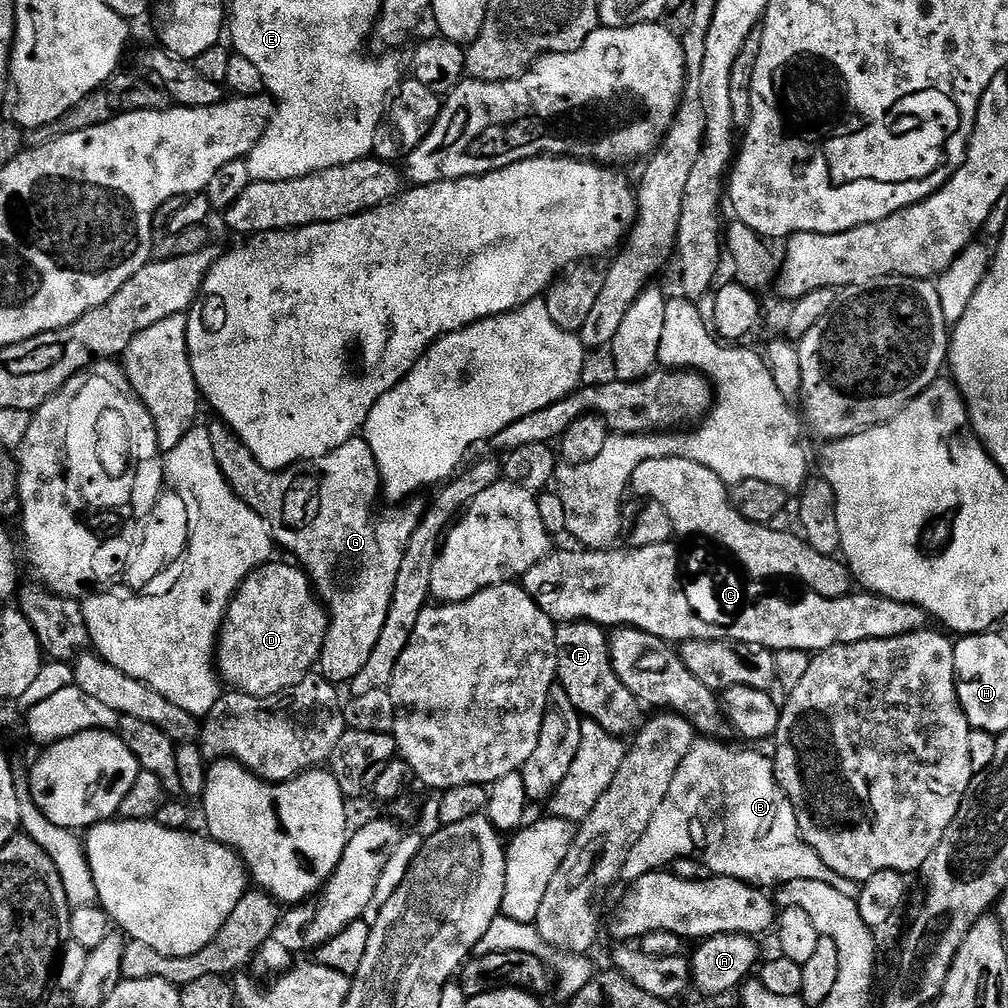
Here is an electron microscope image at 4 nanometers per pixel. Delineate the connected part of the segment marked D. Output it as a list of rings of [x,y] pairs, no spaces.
[[[269,562],[254,569],[242,582],[228,607],[216,641],[216,671],[229,689],[251,696],[273,696],[313,671],[328,633],[328,613],[320,603],[307,572],[295,563]]]

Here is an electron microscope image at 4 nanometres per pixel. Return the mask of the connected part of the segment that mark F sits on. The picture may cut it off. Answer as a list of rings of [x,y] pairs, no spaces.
[[[587,620],[561,623],[556,629],[556,678],[566,690],[570,702],[574,702],[581,717],[598,722],[598,726],[602,726],[602,730],[606,730],[612,736],[624,738],[627,737],[627,732],[635,733],[641,727],[642,704],[634,694],[630,694],[630,690],[626,690],[626,686],[622,686],[622,678],[618,678],[608,653],[609,639],[609,633],[601,625],[590,624]]]

